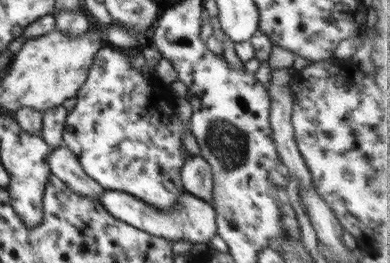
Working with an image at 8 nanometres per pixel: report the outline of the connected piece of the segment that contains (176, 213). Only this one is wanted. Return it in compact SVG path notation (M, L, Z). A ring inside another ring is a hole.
M102 190L99 202L110 216L123 221L127 225L150 233L155 237L162 237L170 241L188 240L193 244L204 243L210 245L210 240L217 234L216 213L209 202L184 191L179 203L172 210L158 210L140 199L135 199L129 193L116 190Z

